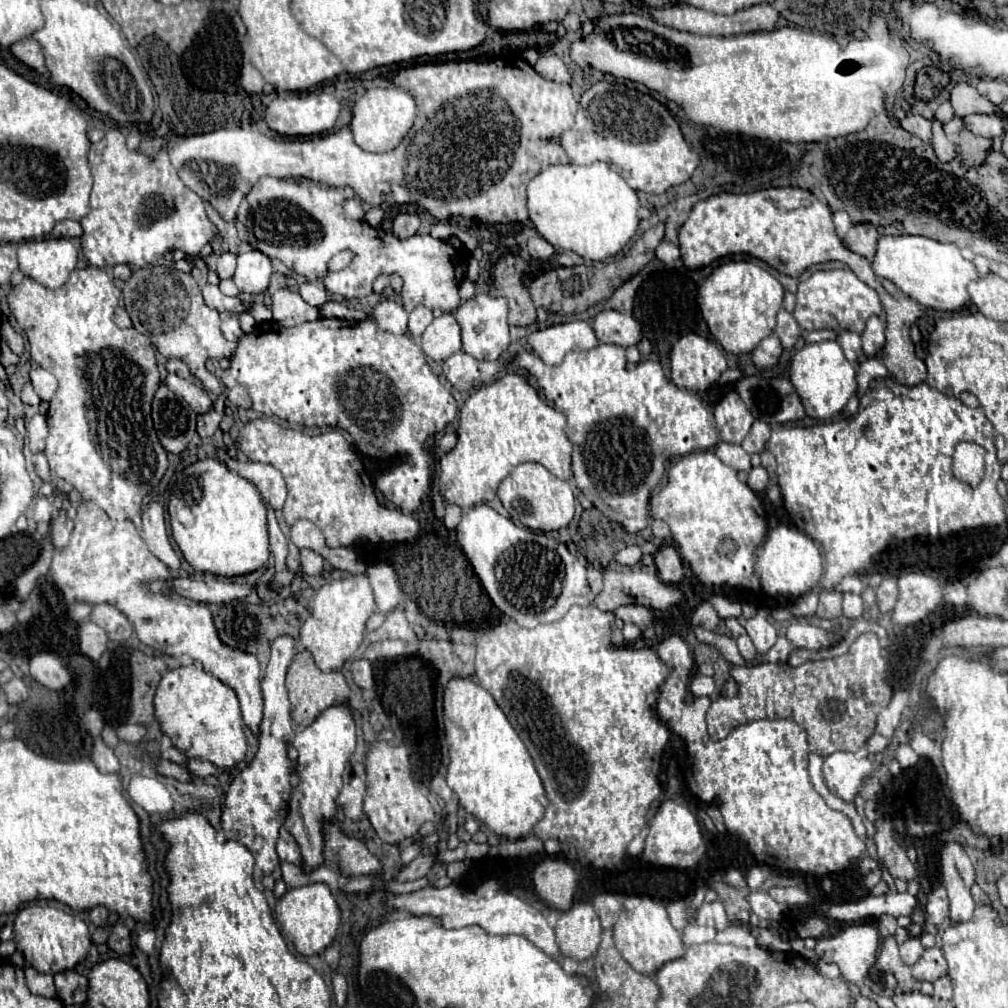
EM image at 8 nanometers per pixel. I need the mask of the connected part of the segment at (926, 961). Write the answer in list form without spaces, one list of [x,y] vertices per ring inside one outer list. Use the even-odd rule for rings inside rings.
[[[933,946],[927,948],[921,958],[913,964],[913,976],[917,980],[927,980],[927,982],[935,982],[937,978],[947,974],[947,962],[943,956],[943,950]]]

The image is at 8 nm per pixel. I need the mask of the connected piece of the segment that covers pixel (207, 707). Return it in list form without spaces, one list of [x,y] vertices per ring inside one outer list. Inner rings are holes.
[[[189,664],[167,672],[159,682],[153,704],[161,730],[187,758],[207,760],[221,769],[234,767],[245,758],[247,740],[237,694],[201,666]]]

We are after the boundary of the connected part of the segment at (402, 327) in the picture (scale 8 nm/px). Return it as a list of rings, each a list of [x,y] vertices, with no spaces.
[[[381,300],[373,308],[373,316],[377,320],[377,326],[381,330],[393,332],[393,334],[405,334],[407,332],[407,312],[401,304],[393,300]]]

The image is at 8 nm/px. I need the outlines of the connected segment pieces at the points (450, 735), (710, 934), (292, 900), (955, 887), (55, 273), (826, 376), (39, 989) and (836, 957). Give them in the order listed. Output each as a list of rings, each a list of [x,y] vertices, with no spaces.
[[[453,676],[445,686],[443,716],[451,758],[447,784],[457,794],[459,804],[499,836],[521,838],[529,834],[549,802],[523,740],[491,692],[473,678]]]
[[[687,906],[687,918],[688,924],[683,930],[683,942],[685,946],[691,946],[691,944],[703,944],[703,942],[711,942],[717,934],[717,930],[713,926],[697,926],[693,922],[689,922],[689,906]]]
[[[307,884],[301,888],[291,888],[287,890],[277,906],[275,906],[276,921],[281,924],[283,936],[287,936],[295,950],[303,956],[313,956],[323,952],[335,938],[339,922],[341,922],[341,912],[335,902],[335,896],[325,884]]]
[[[947,842],[941,848],[941,876],[949,894],[951,920],[961,922],[971,918],[975,902],[969,890],[975,882],[975,870],[959,842]]]
[[[67,238],[27,240],[17,254],[19,270],[51,290],[61,288],[77,264],[77,248]]]
[[[825,340],[819,344],[805,344],[801,350],[795,352],[789,374],[791,374],[791,384],[795,386],[805,406],[805,414],[815,420],[827,420],[827,418],[837,416],[845,408],[847,400],[857,388],[855,368],[847,362],[841,346],[835,340]]]
[[[27,966],[25,968],[25,978],[27,978],[27,986],[33,994],[37,996],[45,996],[45,998],[57,998],[55,986],[53,986],[53,976],[51,974],[41,974],[35,968]]]
[[[871,924],[849,926],[837,936],[819,938],[815,952],[825,962],[835,962],[847,982],[863,984],[869,968],[875,964],[879,932]]]

